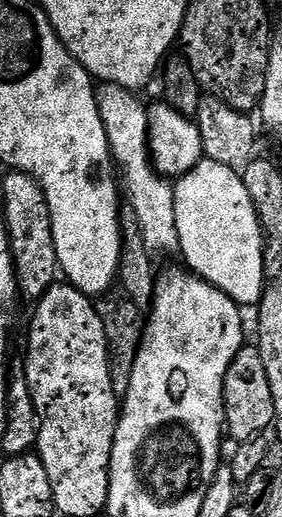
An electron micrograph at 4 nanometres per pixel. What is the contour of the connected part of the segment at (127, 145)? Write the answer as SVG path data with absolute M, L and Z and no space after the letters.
M102 83L96 94L100 117L104 121L104 129L110 142L110 154L113 155L117 170L120 172L120 187L124 192L125 202L136 213L136 221L140 221L144 245L148 245L152 253L177 252L179 246L174 183L155 171L150 158L148 141L150 117L147 104L142 104L135 92L115 83Z

